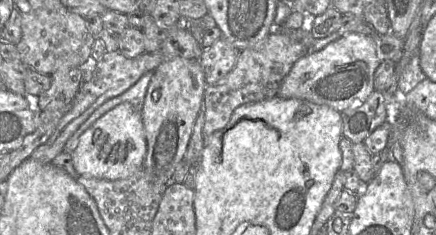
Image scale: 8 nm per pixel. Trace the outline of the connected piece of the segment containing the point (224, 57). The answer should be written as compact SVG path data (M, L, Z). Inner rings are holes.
M221 37L211 47L204 49L200 63L207 85L214 85L225 77L235 66L240 50Z

